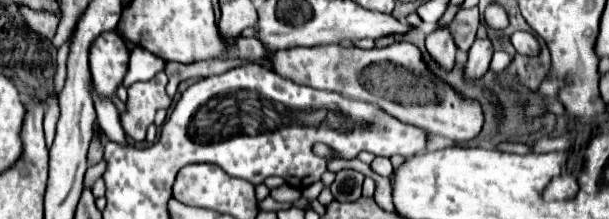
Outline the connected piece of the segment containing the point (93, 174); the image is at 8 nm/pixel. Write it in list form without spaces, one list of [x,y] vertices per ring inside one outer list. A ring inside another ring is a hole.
[[[102,159],[98,164],[91,166],[89,165],[84,176],[85,187],[91,188],[94,182],[102,177],[106,170],[106,161]]]

